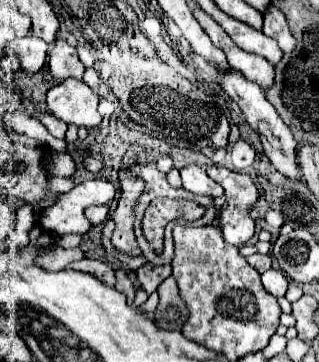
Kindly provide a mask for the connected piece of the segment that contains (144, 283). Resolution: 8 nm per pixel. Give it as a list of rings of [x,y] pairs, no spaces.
[[[146,264],[146,266],[138,268],[136,274],[138,274],[140,288],[146,290],[148,294],[152,294],[172,274],[172,268],[170,266],[152,266],[152,264]]]

